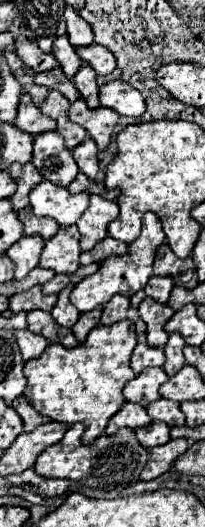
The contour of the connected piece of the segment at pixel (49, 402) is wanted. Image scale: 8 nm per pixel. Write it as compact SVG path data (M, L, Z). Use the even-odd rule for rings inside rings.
M121 320L111 326L95 326L87 340L75 348L49 344L39 358L25 362L23 372L27 388L23 394L39 414L51 420L85 424L81 442L91 444L105 432L109 418L125 404L123 386L135 378L129 362L135 344L137 334L131 320Z

